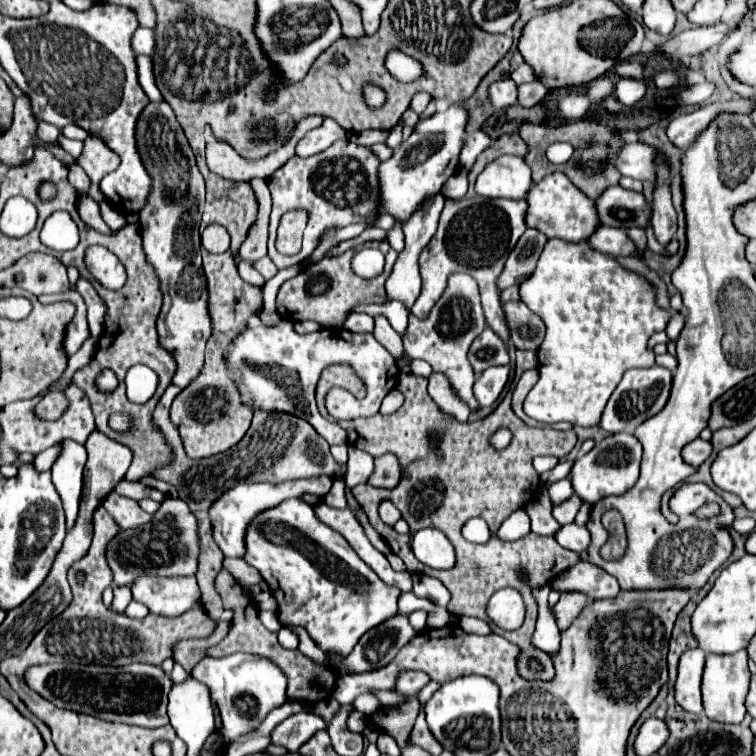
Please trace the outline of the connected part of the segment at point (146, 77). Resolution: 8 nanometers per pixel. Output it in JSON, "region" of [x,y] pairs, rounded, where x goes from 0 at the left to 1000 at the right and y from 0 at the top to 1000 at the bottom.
{"region":[[[202,69],[200,71],[181,71],[180,70],[180,82],[183,90],[183,107],[189,116],[189,122],[197,127],[200,135],[213,135],[216,127],[213,122],[208,119],[205,114],[205,101],[202,97]]]}

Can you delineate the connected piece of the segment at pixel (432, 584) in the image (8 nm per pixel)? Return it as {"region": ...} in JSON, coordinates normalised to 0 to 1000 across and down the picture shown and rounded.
{"region":[[[560,759],[546,762],[546,786],[552,786],[554,791],[565,791],[581,802],[591,802],[594,796],[591,778],[581,767],[570,762],[560,762]]]}

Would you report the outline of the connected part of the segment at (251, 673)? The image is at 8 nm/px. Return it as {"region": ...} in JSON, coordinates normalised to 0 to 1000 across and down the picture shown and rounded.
{"region":[[[306,865],[295,870],[269,870],[255,886],[253,894],[263,902],[271,902],[279,913],[279,929],[287,952],[287,968],[295,974],[298,984],[319,979],[327,968],[337,966],[345,952],[362,937],[374,933],[380,897],[374,889],[351,870],[335,865]]]}

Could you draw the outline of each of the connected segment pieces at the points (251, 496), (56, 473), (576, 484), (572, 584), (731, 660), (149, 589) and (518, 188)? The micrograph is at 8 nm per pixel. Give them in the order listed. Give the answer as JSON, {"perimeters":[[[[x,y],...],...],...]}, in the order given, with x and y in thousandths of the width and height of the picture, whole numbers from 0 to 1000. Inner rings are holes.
{"perimeters":[[[[414,630],[406,635],[385,635],[374,640],[313,640],[311,646],[303,646],[303,651],[295,651],[284,667],[279,667],[276,688],[282,696],[282,712],[290,720],[295,735],[321,735],[321,709],[324,698],[332,690],[337,680],[343,680],[351,672],[361,672],[364,667],[374,664],[377,659],[398,659],[401,653],[414,653],[419,659],[427,659],[438,648],[438,632],[435,630]]],[[[81,582],[81,598],[67,616],[70,640],[83,661],[89,696],[94,698],[102,685],[104,656],[107,656],[107,627],[112,616],[112,590],[97,582]]],[[[816,571],[790,585],[782,598],[771,606],[761,608],[755,619],[755,640],[766,659],[776,667],[790,667],[803,653],[824,653],[829,651],[845,632],[845,611],[848,611],[848,587],[837,574]]],[[[769,741],[766,746],[750,751],[750,757],[742,759],[742,770],[729,770],[729,778],[739,783],[766,780],[779,786],[784,794],[811,791],[819,783],[816,767],[779,741]]],[[[972,862],[967,868],[940,868],[935,865],[933,886],[930,886],[930,937],[933,947],[938,952],[954,955],[954,958],[980,958],[988,939],[985,939],[985,921],[988,921],[988,905],[993,902],[988,862]]],[[[187,762],[173,775],[176,794],[192,799],[202,812],[237,815],[263,799],[258,762]]],[[[660,206],[631,233],[628,254],[652,262],[694,262],[702,249],[702,225],[687,206]]]]}

